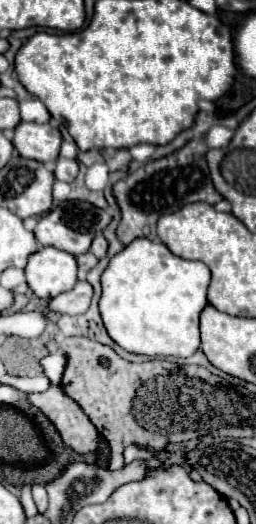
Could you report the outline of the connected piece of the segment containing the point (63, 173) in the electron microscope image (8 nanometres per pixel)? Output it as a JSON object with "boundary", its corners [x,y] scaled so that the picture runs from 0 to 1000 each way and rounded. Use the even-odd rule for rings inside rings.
{"boundary":[[[227,300],[219,315],[211,315],[211,338],[227,345],[258,345],[281,349],[305,334],[305,307],[297,303],[258,303],[258,300]]]}

